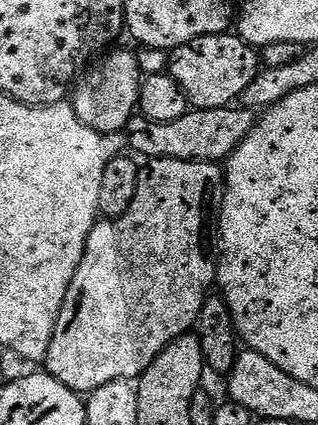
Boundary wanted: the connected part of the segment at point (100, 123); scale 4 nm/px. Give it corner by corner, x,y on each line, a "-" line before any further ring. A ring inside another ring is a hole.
113,51
102,57
107,59
99,58
77,80
72,91
72,106
80,117
80,121
102,135
125,132
128,121
134,118
138,111
138,98
144,78
144,70
142,71
137,57
132,52

